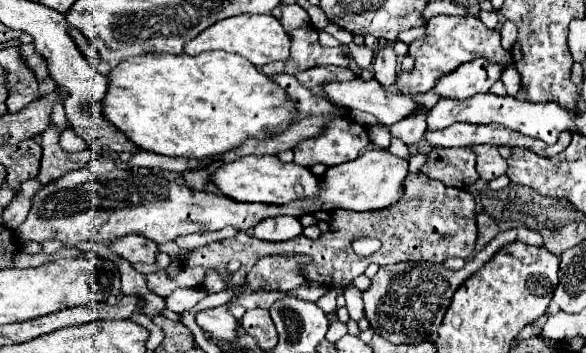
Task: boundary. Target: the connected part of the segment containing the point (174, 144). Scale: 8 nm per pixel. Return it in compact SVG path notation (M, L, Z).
M164 52L126 58L108 74L108 94L104 96L100 114L116 130L120 130L136 148L164 156L204 158L234 150L248 138L270 138L280 134L296 118L292 100L268 76L260 74L246 58L230 52L204 52L200 56L172 56Z

